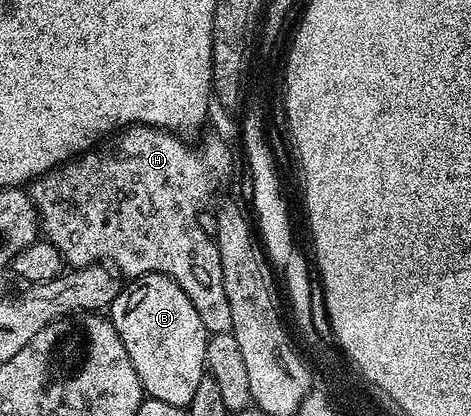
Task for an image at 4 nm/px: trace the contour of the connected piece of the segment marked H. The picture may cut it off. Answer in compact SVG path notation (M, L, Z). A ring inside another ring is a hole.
M128 126L124 130L119 130L113 136L101 141L98 145L86 150L77 158L72 158L68 162L62 163L56 170L50 170L46 174L40 175L29 183L28 193L34 207L38 213L41 233L45 241L51 242L60 252L63 263L67 267L75 268L81 266L109 264L123 279L129 280L139 278L145 274L163 274L176 284L192 300L192 308L200 315L200 320L204 320L204 328L207 335L212 334L229 334L232 328L232 307L228 304L228 295L224 292L224 268L220 268L220 252L218 245L215 244L213 237L204 227L198 223L198 210L202 210L210 202L210 197L214 194L214 189L218 186L218 181L226 174L226 169L230 166L231 147L226 146L215 136L208 137L203 144L202 150L197 150L194 146L189 146L185 137L179 136L168 130L158 130L155 126Z

